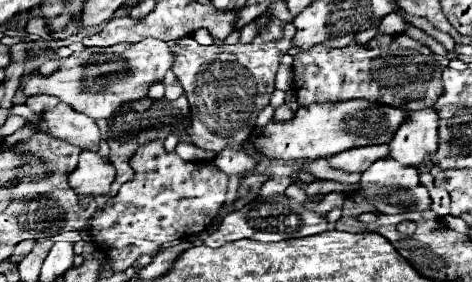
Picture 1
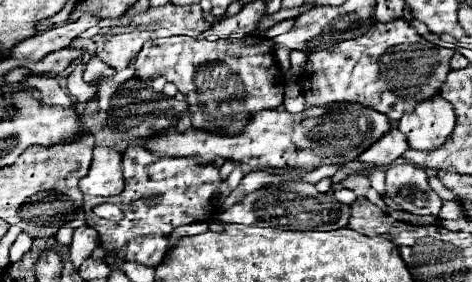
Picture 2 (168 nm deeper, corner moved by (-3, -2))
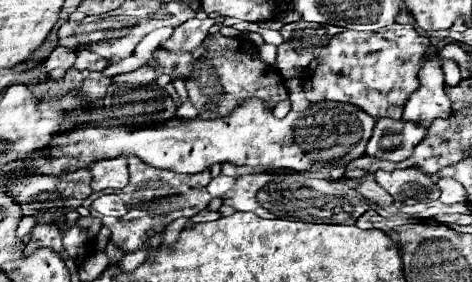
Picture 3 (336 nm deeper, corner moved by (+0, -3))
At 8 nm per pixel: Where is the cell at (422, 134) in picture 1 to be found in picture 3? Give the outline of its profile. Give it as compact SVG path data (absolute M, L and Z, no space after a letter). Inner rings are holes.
M430 48L430 60L422 66L422 88L410 96L404 108L404 120L420 124L422 128L430 128L436 118L450 118L452 106L448 96L444 94L444 74L436 48Z

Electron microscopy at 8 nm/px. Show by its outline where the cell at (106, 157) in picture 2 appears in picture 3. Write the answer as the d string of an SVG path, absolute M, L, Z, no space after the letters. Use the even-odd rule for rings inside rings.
M126 156L96 160L90 164L90 172L92 172L92 182L90 182L92 192L102 192L108 188L122 190L128 184Z

